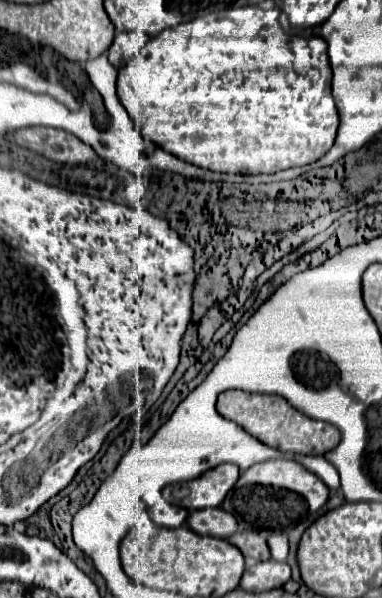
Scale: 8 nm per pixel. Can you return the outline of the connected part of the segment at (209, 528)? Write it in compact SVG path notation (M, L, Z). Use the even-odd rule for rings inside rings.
M204 508L194 510L186 518L186 526L202 536L214 538L230 538L236 532L236 520L232 514L222 508Z

